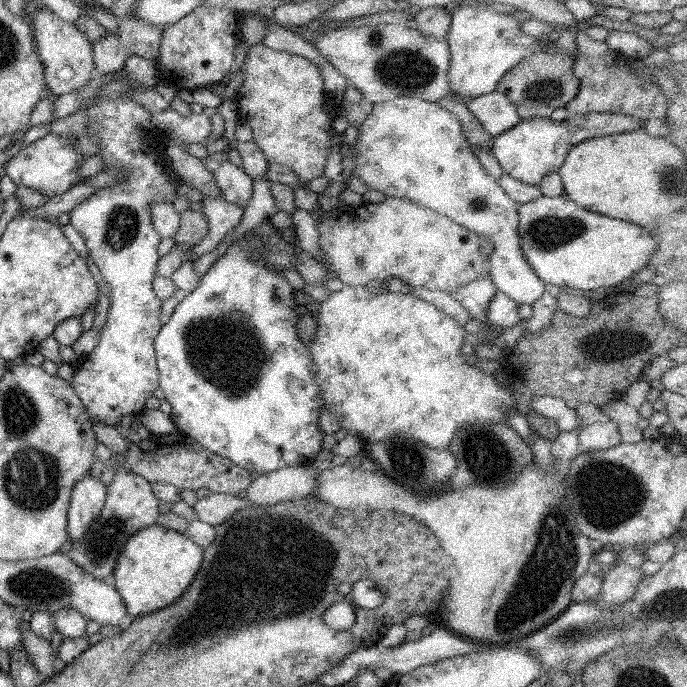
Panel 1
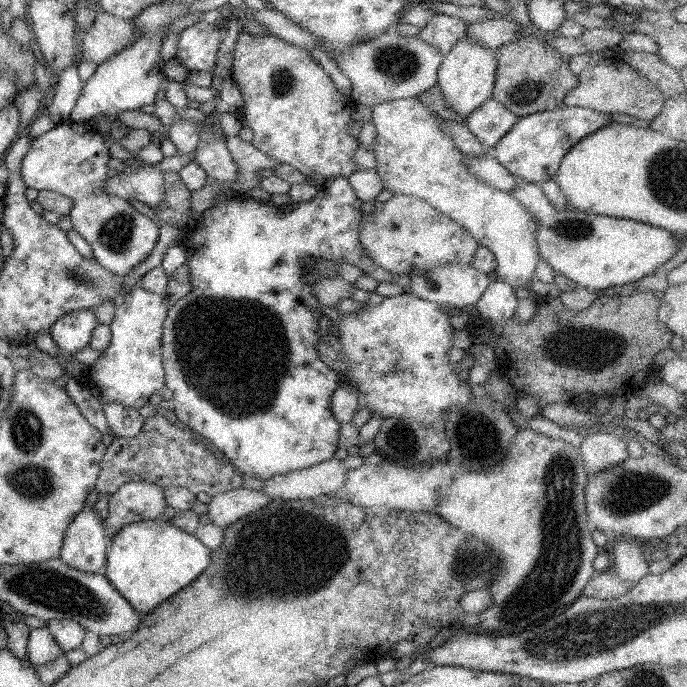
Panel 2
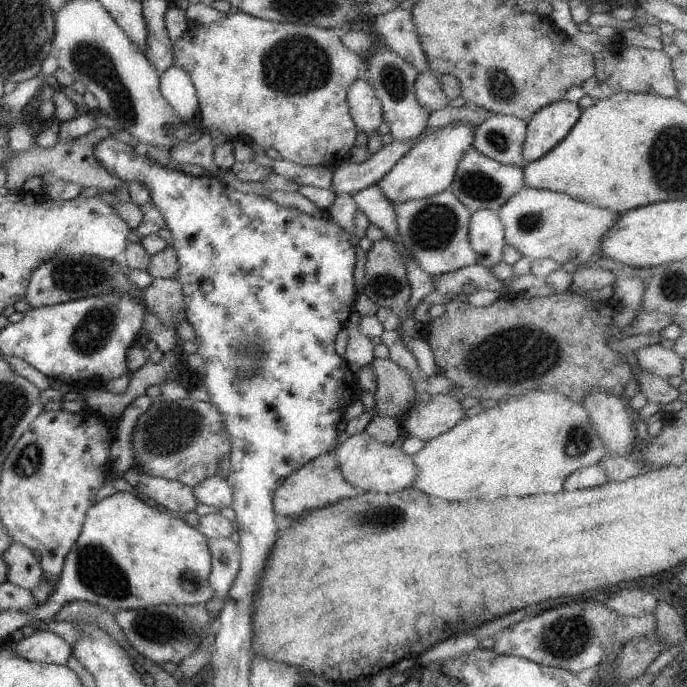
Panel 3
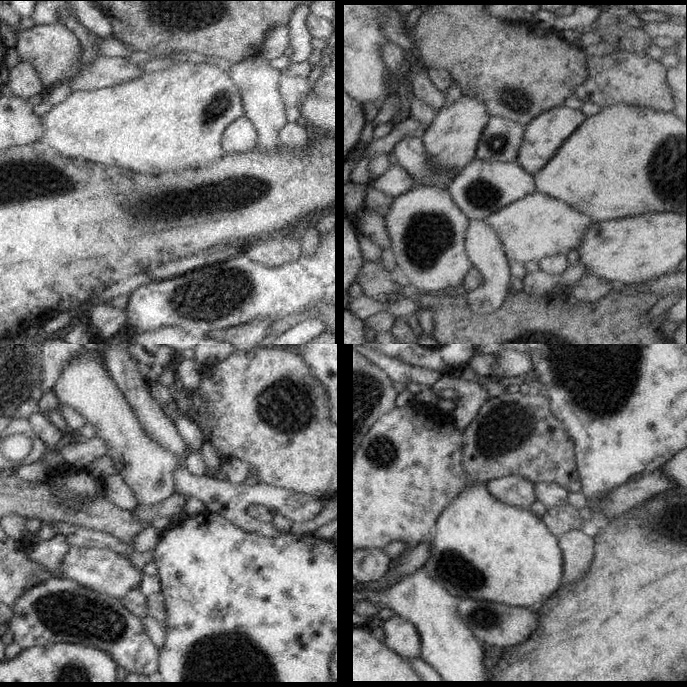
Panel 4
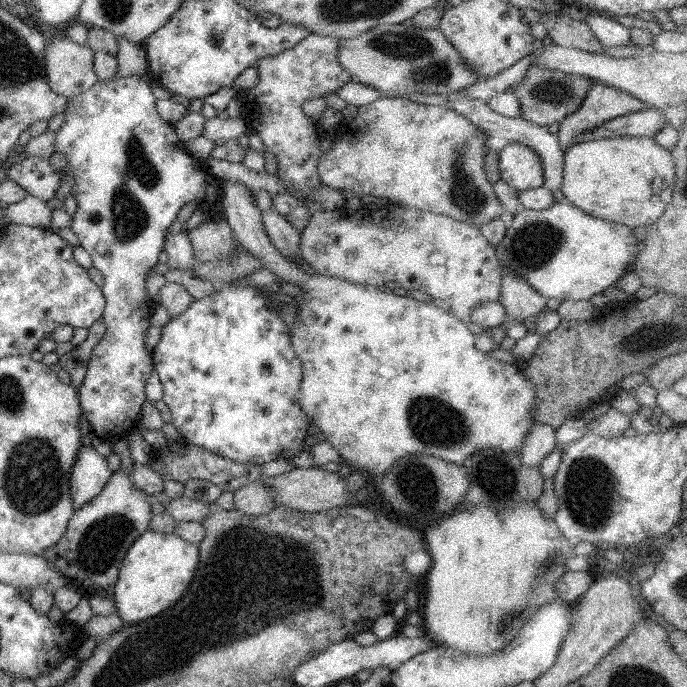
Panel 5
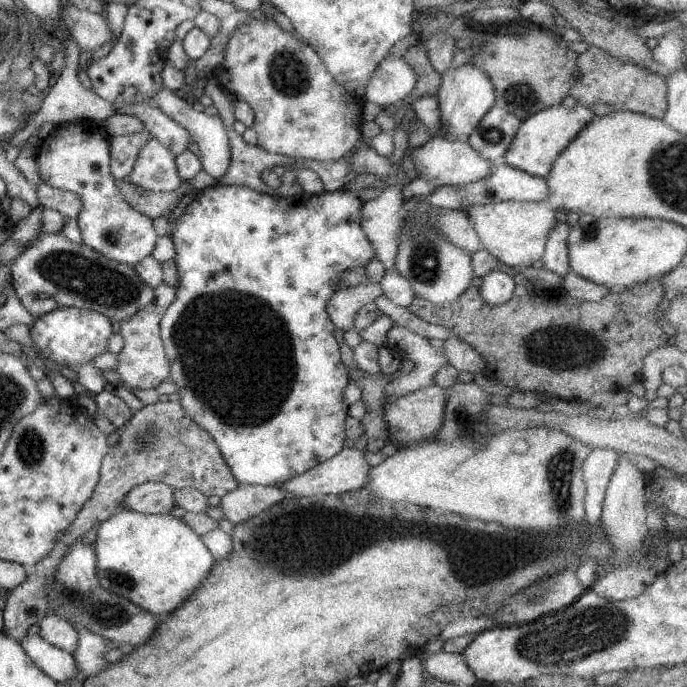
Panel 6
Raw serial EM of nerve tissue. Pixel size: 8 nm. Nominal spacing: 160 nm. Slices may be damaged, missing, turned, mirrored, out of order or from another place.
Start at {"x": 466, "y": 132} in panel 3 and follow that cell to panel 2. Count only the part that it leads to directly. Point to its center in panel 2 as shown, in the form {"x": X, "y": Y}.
{"x": 467, "y": 76}

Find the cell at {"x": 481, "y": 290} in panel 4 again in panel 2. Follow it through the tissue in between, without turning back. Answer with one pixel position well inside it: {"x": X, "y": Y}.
{"x": 499, "y": 301}

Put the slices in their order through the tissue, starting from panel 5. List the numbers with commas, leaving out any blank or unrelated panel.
5, 1, 2, 6, 4, 3

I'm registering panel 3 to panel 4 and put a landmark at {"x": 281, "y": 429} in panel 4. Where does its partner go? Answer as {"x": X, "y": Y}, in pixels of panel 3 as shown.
{"x": 288, "y": 91}

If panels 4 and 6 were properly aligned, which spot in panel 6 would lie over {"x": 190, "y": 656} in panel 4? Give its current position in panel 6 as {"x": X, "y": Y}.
{"x": 197, "y": 318}

